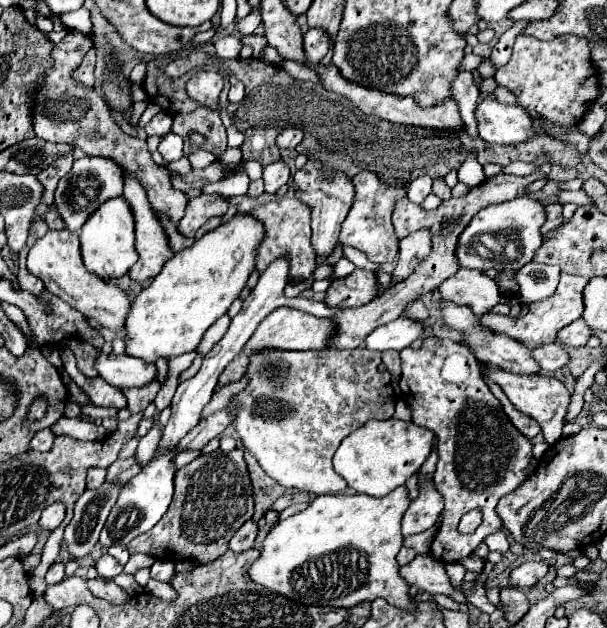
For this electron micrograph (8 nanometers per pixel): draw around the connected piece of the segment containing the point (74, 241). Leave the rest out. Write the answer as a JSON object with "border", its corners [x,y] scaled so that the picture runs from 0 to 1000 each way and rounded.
{"border":[[[79,368],[69,381],[59,384],[59,390],[46,403],[43,425],[49,435],[63,438],[72,447],[72,457],[96,470],[105,482],[132,495],[138,505],[161,511],[168,521],[181,527],[204,527],[208,505],[214,498],[217,479],[211,476],[211,467],[165,441],[158,435],[148,435],[138,425],[135,406],[132,406],[132,384],[125,368]]]}

